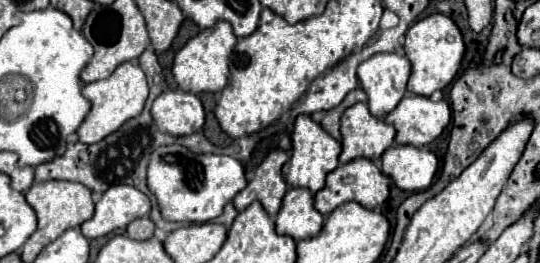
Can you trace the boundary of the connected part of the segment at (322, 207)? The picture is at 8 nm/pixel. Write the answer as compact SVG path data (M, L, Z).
M357 158L357 160L351 160L351 162L343 164L343 166L337 166L333 172L327 174L325 188L315 194L315 208L323 216L327 216L337 206L341 206L341 204L345 204L349 200L357 200L365 208L375 208L375 206L379 206L379 204L383 204L387 200L389 184L391 184L391 178L387 174L383 174L371 160Z

